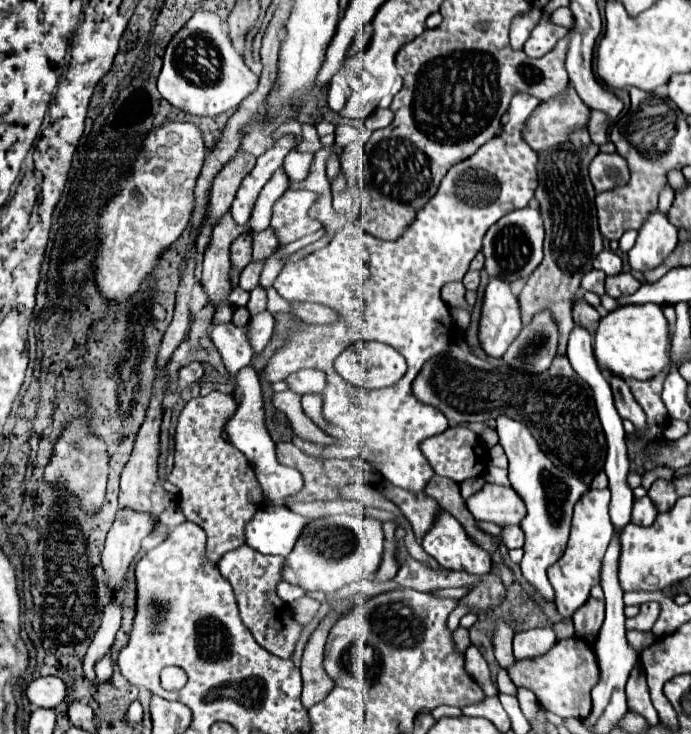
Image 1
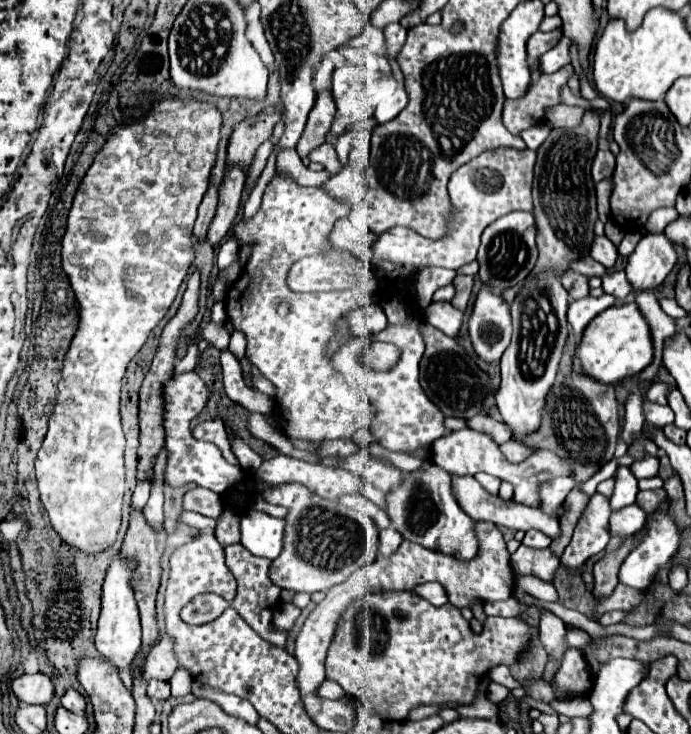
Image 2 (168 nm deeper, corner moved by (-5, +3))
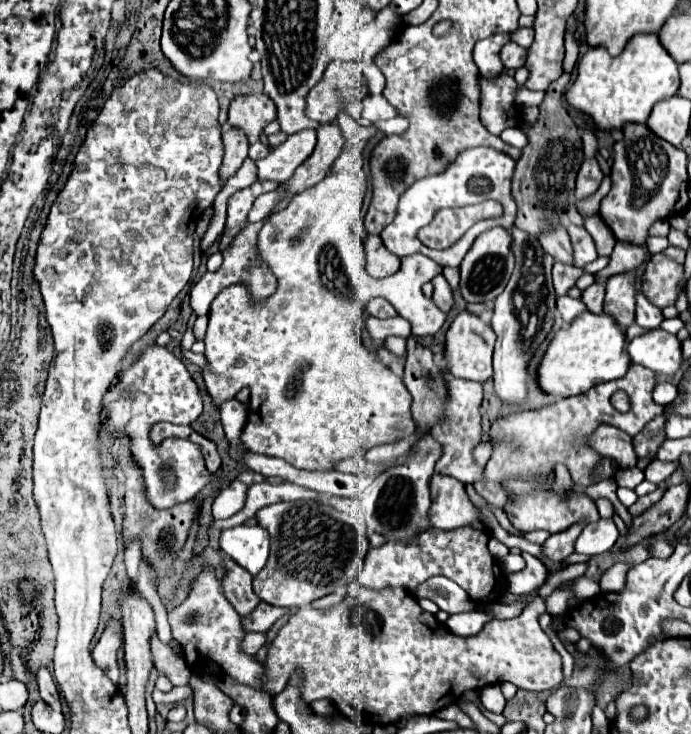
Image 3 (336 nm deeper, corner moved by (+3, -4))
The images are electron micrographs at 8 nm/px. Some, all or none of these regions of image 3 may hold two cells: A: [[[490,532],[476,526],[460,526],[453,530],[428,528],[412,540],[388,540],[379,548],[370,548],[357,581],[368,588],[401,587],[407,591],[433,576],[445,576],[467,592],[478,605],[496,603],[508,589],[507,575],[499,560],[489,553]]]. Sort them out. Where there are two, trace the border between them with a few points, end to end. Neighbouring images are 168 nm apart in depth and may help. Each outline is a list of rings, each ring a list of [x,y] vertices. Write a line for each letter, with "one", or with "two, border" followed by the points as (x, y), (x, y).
A: one

